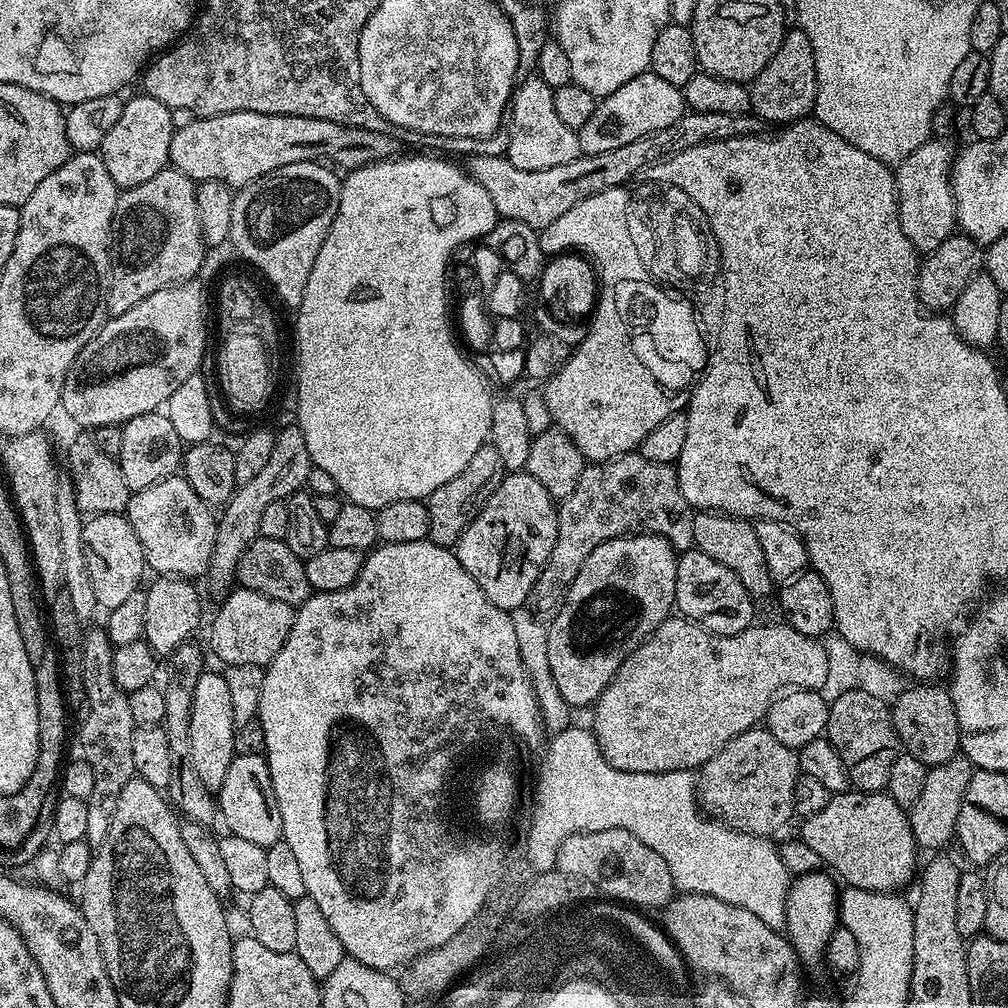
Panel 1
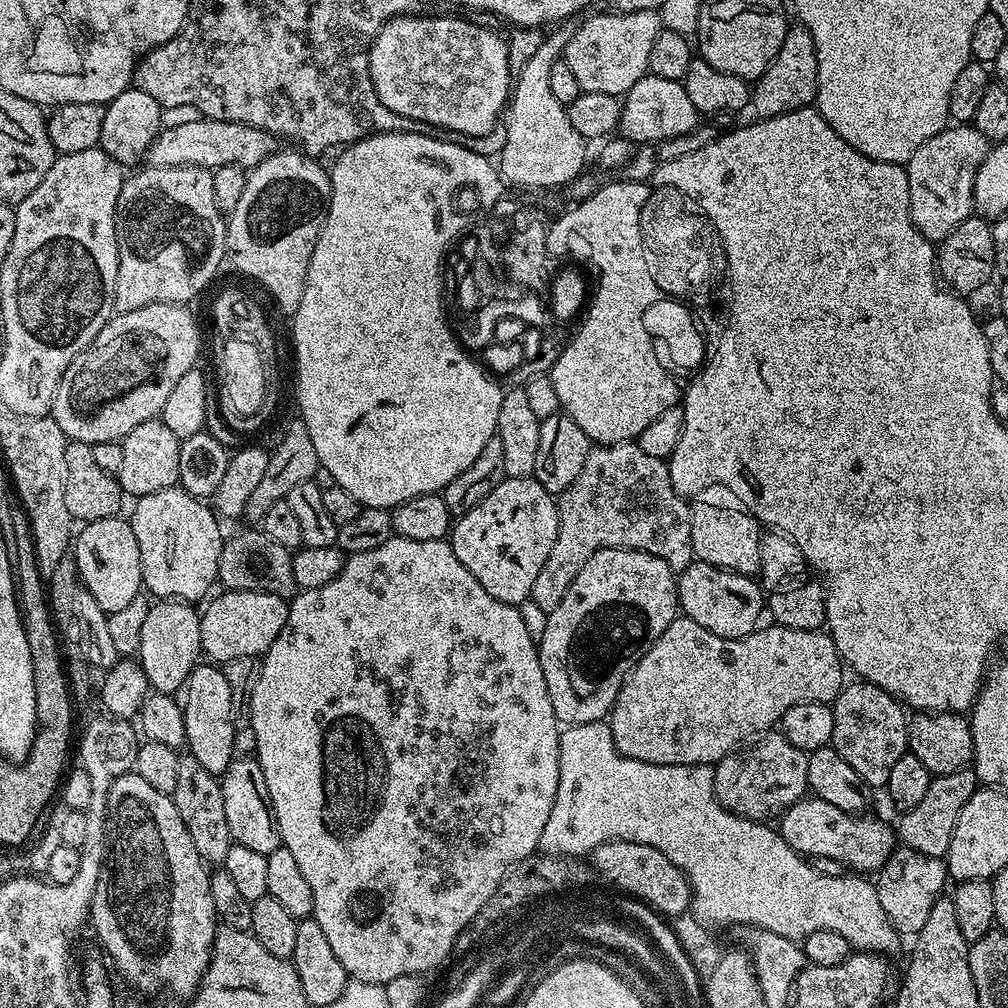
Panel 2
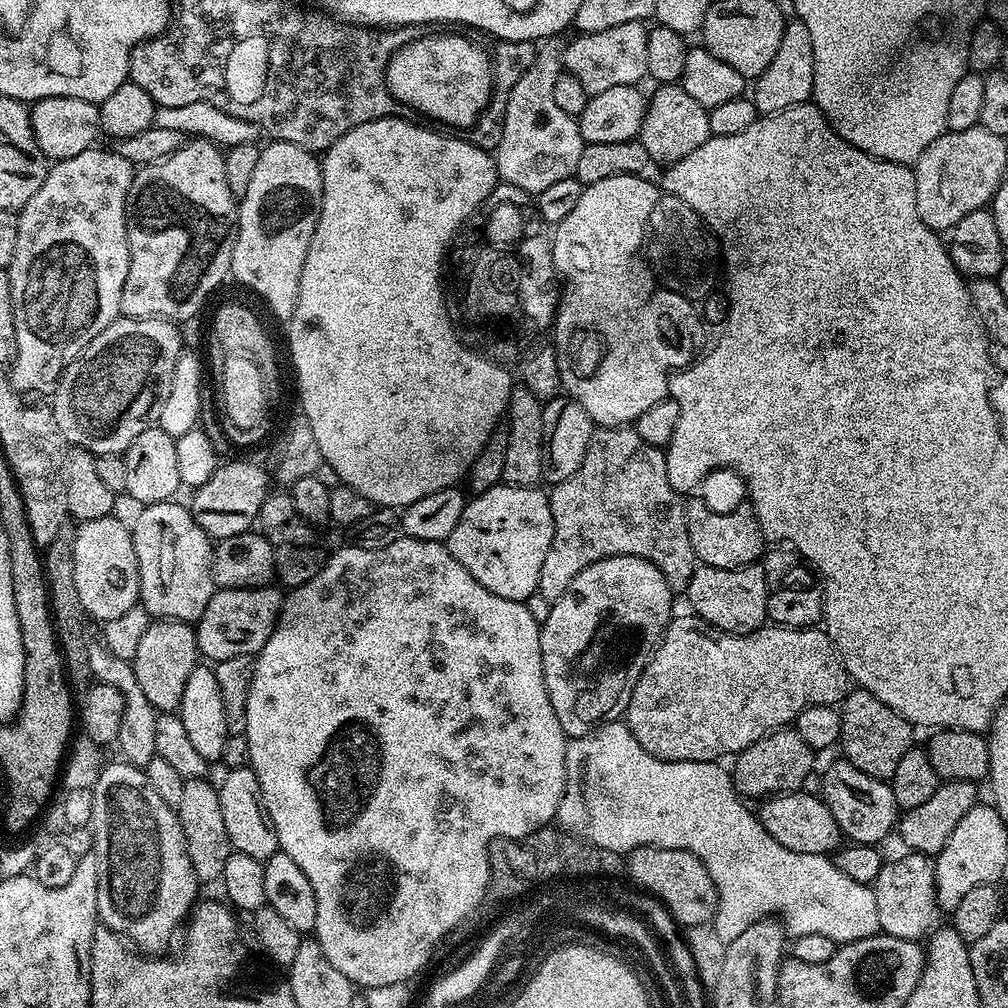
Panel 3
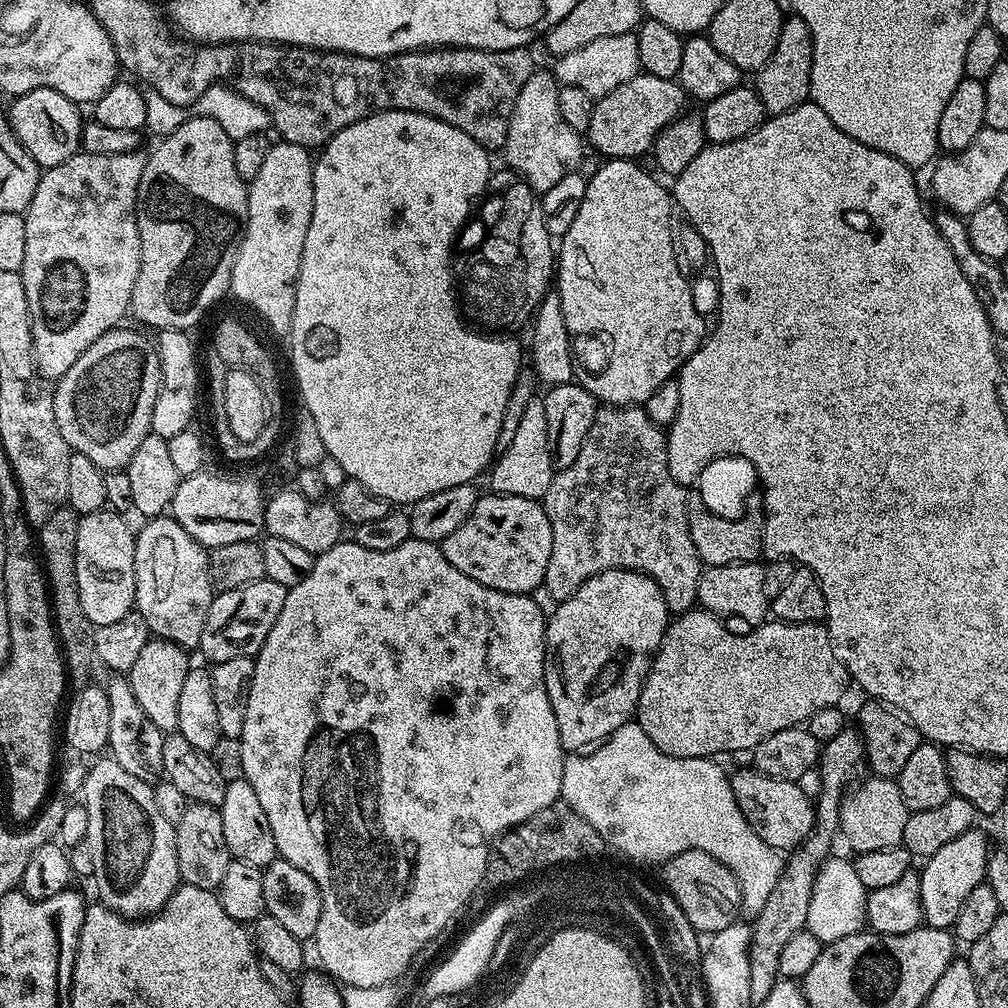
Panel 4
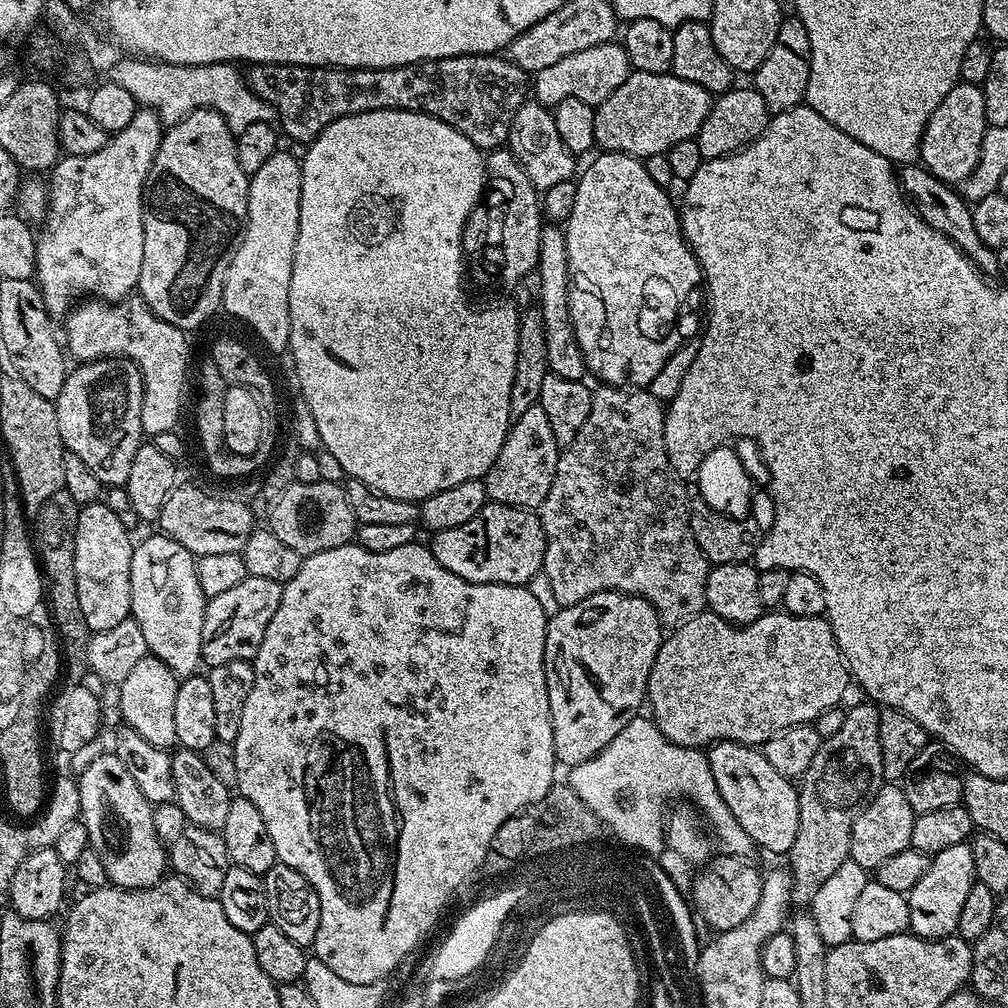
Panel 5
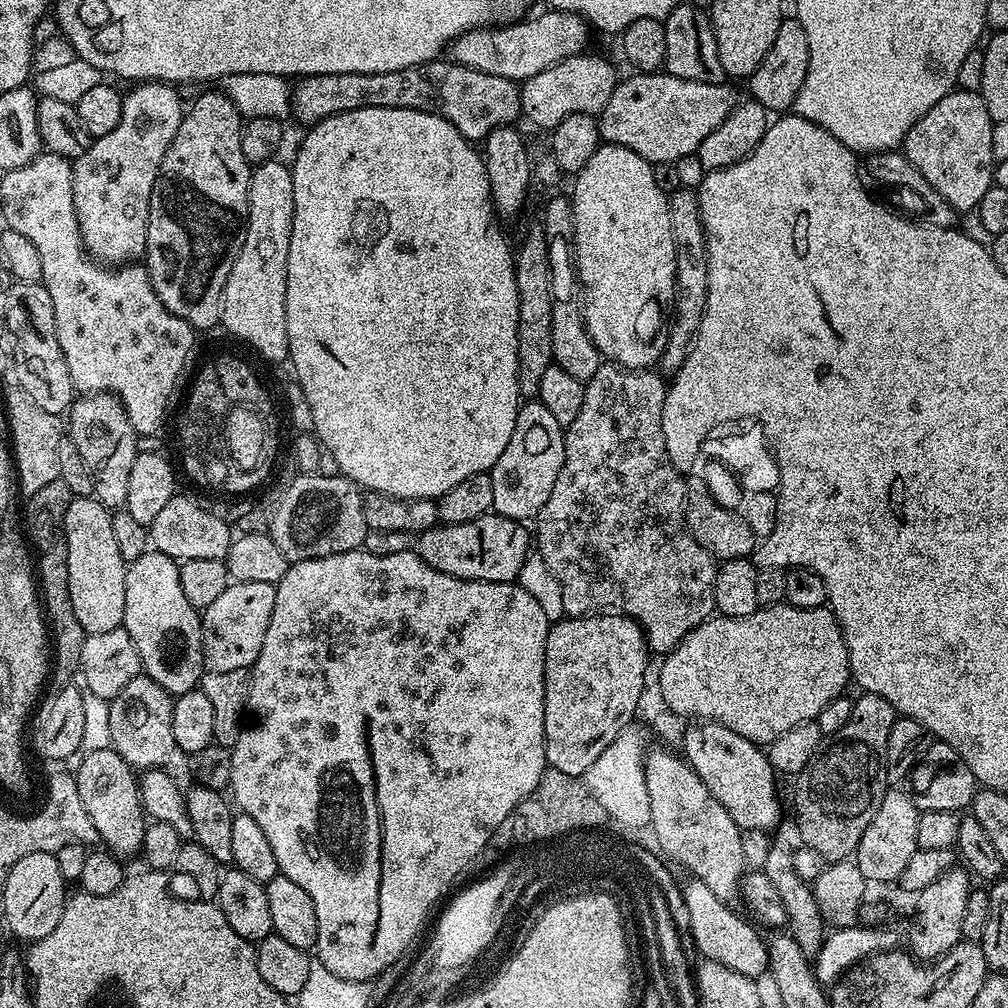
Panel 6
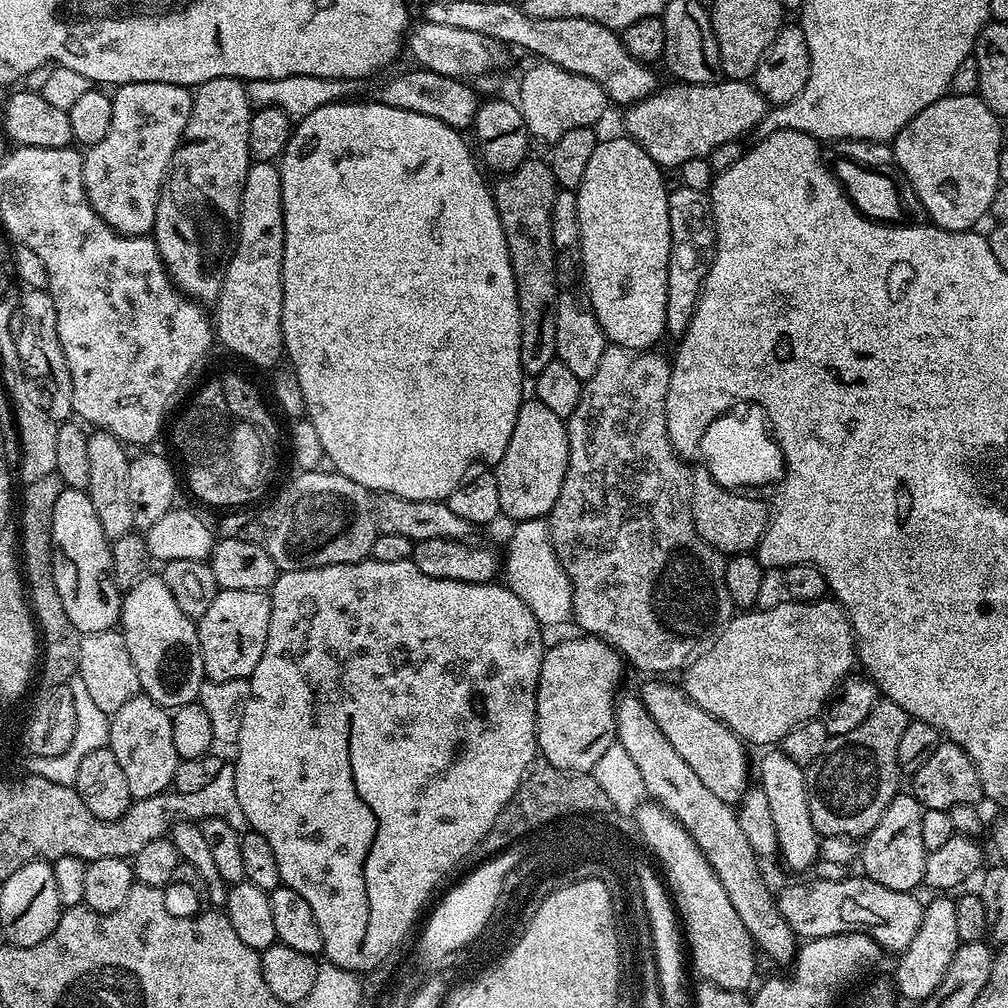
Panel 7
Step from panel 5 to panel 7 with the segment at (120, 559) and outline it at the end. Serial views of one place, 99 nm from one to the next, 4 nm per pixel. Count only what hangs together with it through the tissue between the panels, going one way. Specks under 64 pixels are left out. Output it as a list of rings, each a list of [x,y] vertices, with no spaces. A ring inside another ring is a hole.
[[[64,487],[58,494],[52,519],[52,550],[54,586],[58,586],[70,622],[82,634],[113,631],[120,619],[122,593],[114,578],[111,543],[85,489]]]

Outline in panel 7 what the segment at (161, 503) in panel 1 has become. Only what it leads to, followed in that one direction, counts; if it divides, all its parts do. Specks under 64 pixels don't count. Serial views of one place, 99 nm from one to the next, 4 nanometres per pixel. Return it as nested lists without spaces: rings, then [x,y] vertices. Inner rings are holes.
[[[150,574],[142,578],[138,586],[123,593],[118,628],[124,634],[126,650],[130,650],[130,658],[138,670],[138,682],[143,695],[149,696],[151,700],[169,710],[197,703],[200,687],[206,679],[198,624],[186,614],[182,614],[178,602],[174,602],[174,594],[170,594],[170,586],[166,586],[163,575]]]

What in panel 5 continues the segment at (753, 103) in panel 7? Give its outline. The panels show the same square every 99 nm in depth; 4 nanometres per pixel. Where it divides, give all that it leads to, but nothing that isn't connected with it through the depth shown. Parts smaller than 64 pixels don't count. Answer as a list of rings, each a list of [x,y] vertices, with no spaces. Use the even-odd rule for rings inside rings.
[[[633,71],[626,78],[626,82],[622,82],[622,86],[618,86],[618,90],[614,90],[614,94],[610,94],[610,98],[595,105],[596,148],[605,152],[621,152],[637,158],[663,157],[671,148],[678,146],[678,142],[686,142],[697,136],[702,122],[706,121],[706,116],[712,108],[713,101],[713,93],[698,86],[698,82],[686,82],[686,78],[678,78],[666,72],[646,74]]]

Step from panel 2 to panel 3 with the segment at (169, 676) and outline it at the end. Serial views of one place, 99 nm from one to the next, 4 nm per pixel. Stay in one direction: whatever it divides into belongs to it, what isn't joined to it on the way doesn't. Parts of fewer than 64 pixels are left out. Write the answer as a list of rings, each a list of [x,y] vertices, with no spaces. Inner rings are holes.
[[[153,619],[131,663],[143,694],[157,713],[176,712],[180,707],[182,690],[186,690],[186,678],[190,678],[190,670],[194,670],[198,663],[195,627],[182,620]]]

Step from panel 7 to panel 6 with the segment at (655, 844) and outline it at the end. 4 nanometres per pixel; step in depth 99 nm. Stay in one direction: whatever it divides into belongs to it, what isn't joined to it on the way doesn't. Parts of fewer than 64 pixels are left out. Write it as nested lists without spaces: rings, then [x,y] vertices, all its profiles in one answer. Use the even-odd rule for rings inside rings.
[[[692,878],[683,885],[686,910],[690,914],[690,931],[694,934],[696,951],[704,960],[713,960],[738,974],[760,978],[769,971],[768,946],[765,937],[759,936],[742,917],[735,907],[726,905],[710,886]]]

